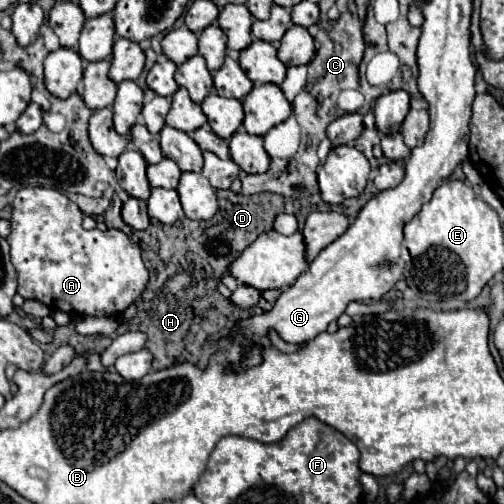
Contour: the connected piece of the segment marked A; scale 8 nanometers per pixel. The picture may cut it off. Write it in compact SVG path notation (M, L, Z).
M21 188L13 200L11 234L7 238L11 246L11 262L17 270L19 288L17 294L33 298L49 308L63 312L77 312L87 316L121 316L145 290L149 272L141 260L139 246L121 230L85 230L81 226L83 212L65 194L51 188Z

